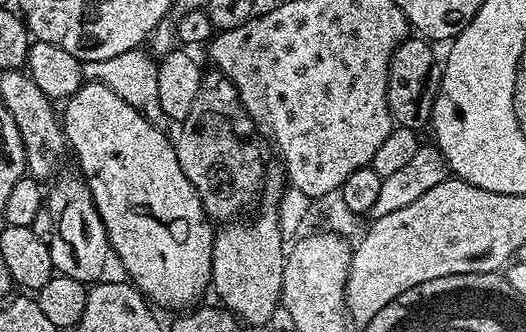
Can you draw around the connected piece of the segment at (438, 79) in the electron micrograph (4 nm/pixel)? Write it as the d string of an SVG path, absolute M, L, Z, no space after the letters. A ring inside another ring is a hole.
M408 36L396 48L396 52L392 52L392 60L388 64L388 108L390 109L390 117L394 119L397 125L408 128L415 132L425 131L430 125L430 117L432 116L432 108L439 90L442 89L442 68L443 63L434 55L434 50L429 41L421 36Z

